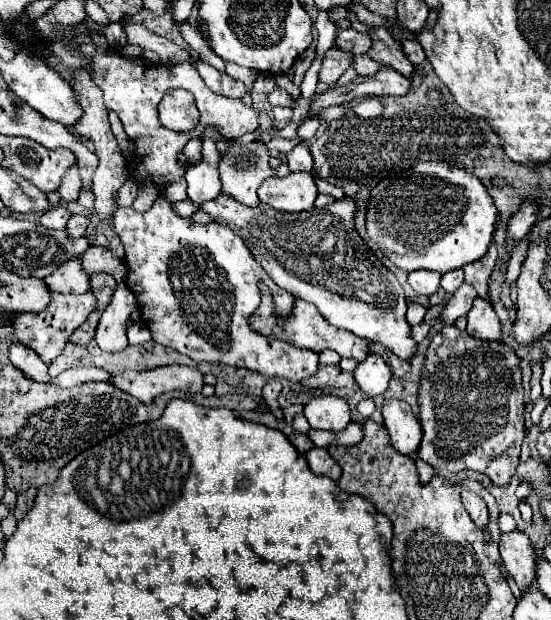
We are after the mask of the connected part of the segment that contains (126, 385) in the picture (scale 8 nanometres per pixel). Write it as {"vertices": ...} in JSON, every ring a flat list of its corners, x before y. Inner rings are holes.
{"vertices":[[166,365,144,373,124,371,114,375,112,383,118,389,134,395,142,403,150,403,154,401,154,397,158,397,158,393,170,393,170,391,200,393,200,389,204,387,204,375,192,367]]}

